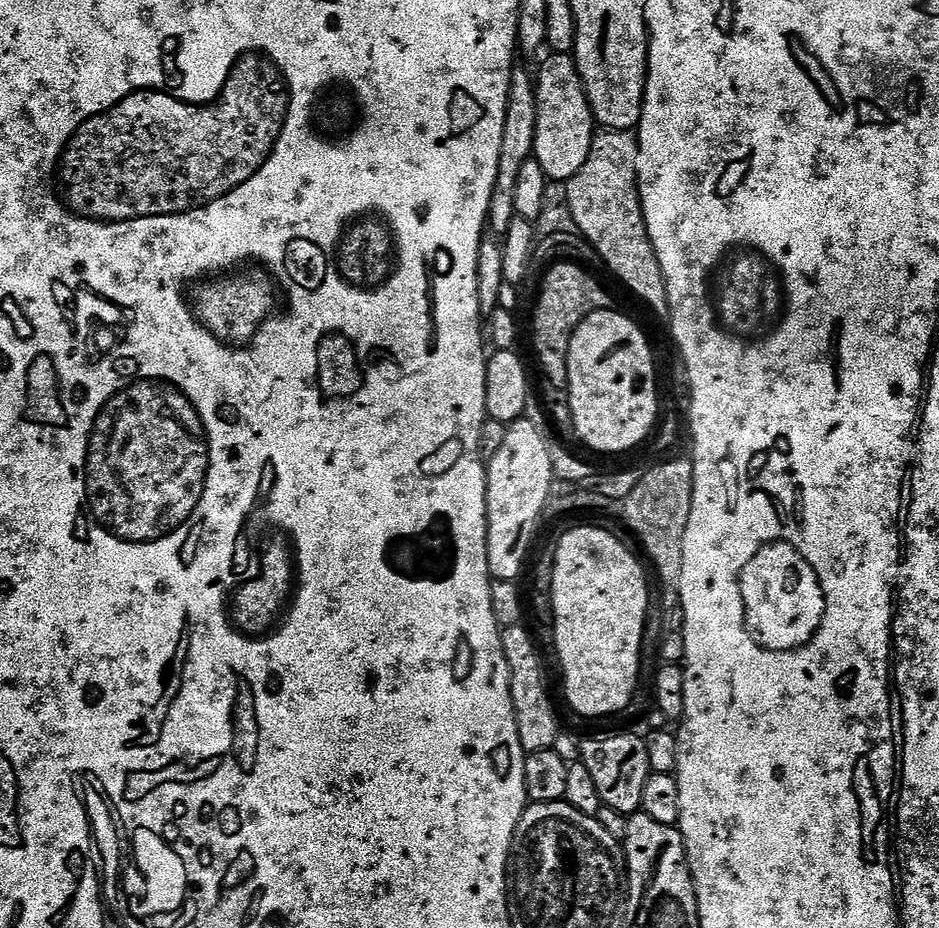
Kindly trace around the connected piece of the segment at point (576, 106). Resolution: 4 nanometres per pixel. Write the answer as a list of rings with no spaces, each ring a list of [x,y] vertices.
[[[552,54],[535,77],[538,130],[534,158],[542,166],[545,177],[552,182],[573,180],[586,166],[594,135],[592,107],[576,69],[575,59],[568,54]]]

